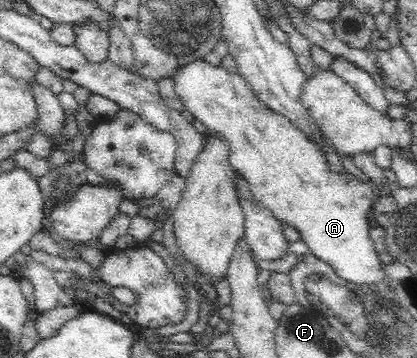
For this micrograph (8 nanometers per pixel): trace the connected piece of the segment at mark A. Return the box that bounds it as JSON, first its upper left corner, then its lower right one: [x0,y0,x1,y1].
[170,60,397,304]

